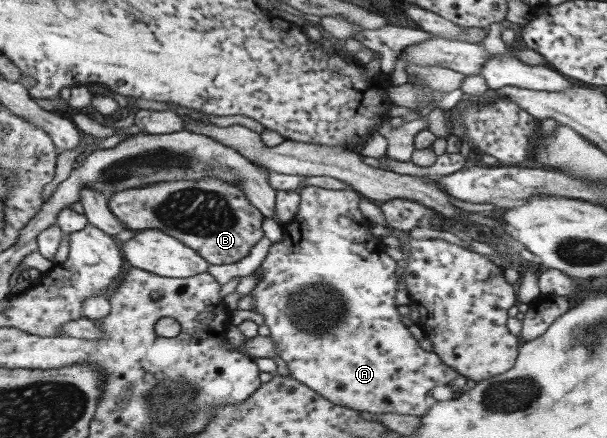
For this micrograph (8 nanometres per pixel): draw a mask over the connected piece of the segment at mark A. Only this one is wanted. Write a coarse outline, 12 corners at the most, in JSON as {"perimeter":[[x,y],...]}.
{"perimeter":[[302,186],[251,291],[289,375],[427,415],[459,372],[401,321],[354,189]]}

